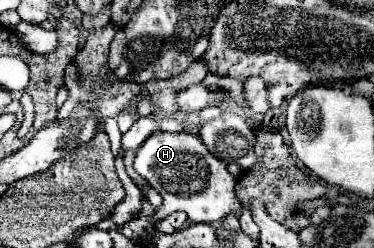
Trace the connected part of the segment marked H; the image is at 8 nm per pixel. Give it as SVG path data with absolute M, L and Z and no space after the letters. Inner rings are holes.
M153 133L153 137L149 137L137 151L135 157L135 171L149 181L149 185L163 197L163 205L155 211L155 213L163 213L163 217L175 213L175 211L183 211L187 213L191 223L215 223L225 219L227 215L241 215L241 205L235 197L235 177L227 171L227 163L217 159L213 153L209 153L209 149L203 145L199 135L193 133Z

